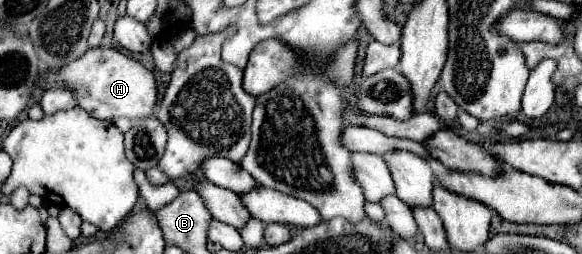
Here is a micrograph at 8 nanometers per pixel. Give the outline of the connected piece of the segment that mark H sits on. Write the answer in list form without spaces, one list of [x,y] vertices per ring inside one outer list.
[[[107,47],[87,49],[87,53],[81,59],[63,67],[63,71],[43,77],[39,81],[39,87],[41,89],[71,87],[77,95],[79,107],[83,107],[89,115],[97,119],[109,119],[109,121],[117,117],[137,119],[143,115],[151,115],[151,109],[157,101],[157,87],[153,73],[147,71],[141,63],[125,57],[121,51]]]

